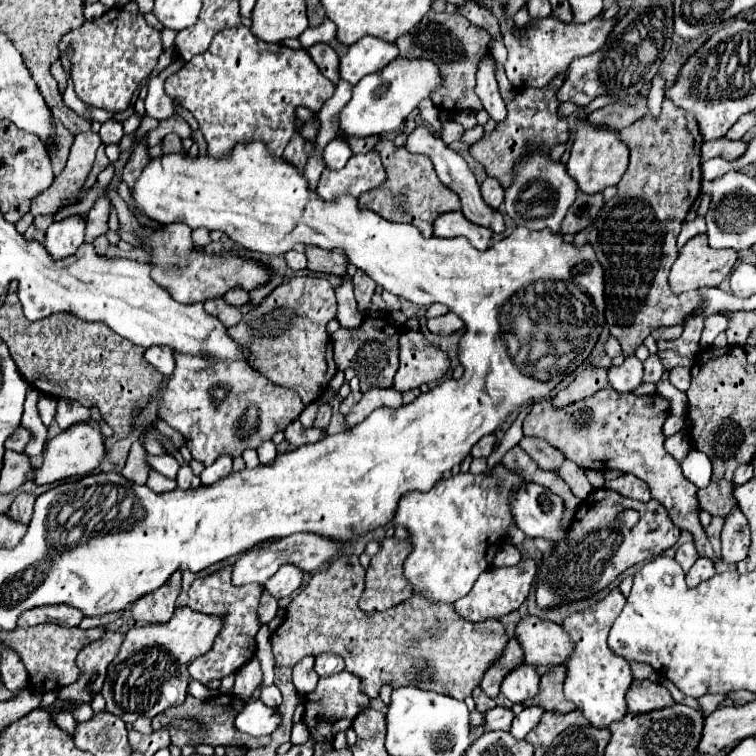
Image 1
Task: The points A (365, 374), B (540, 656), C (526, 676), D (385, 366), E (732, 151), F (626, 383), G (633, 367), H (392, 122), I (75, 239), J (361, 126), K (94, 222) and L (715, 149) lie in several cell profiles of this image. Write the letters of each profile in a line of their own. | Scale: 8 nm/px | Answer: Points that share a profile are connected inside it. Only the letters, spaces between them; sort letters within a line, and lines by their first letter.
A D
B
C
E L
F G
H J
I
K

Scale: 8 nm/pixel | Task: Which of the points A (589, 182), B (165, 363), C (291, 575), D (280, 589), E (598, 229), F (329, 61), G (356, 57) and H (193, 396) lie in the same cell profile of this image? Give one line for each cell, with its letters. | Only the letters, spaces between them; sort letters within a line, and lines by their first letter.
A
B
C D
E
F
G
H

